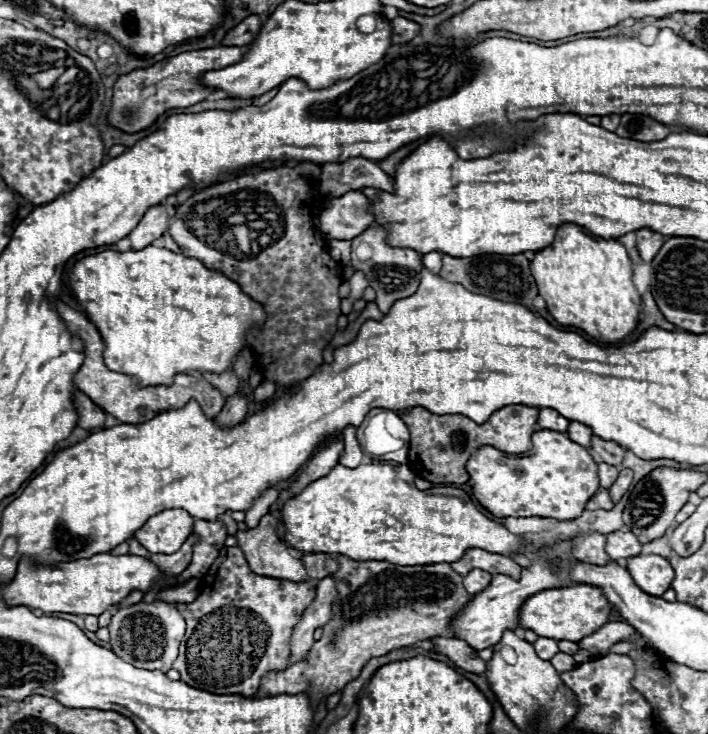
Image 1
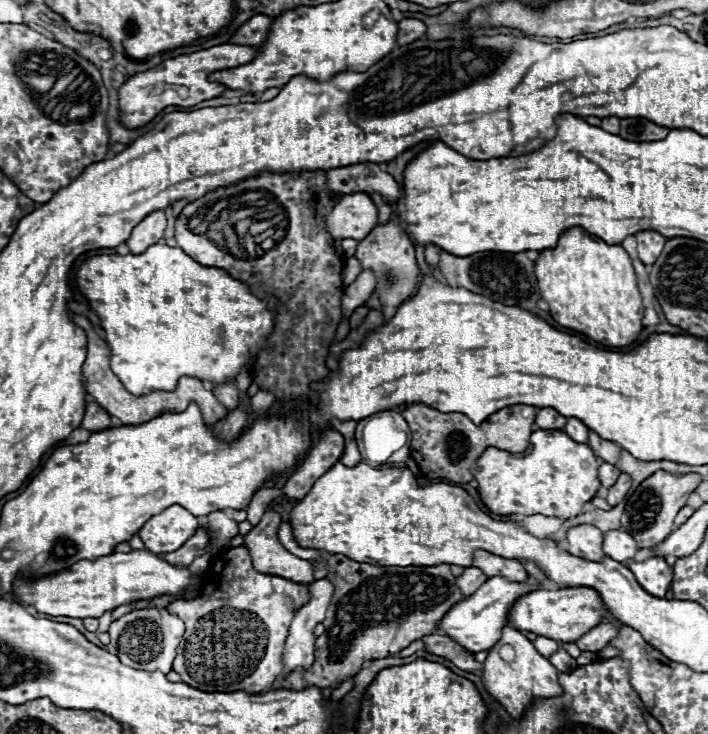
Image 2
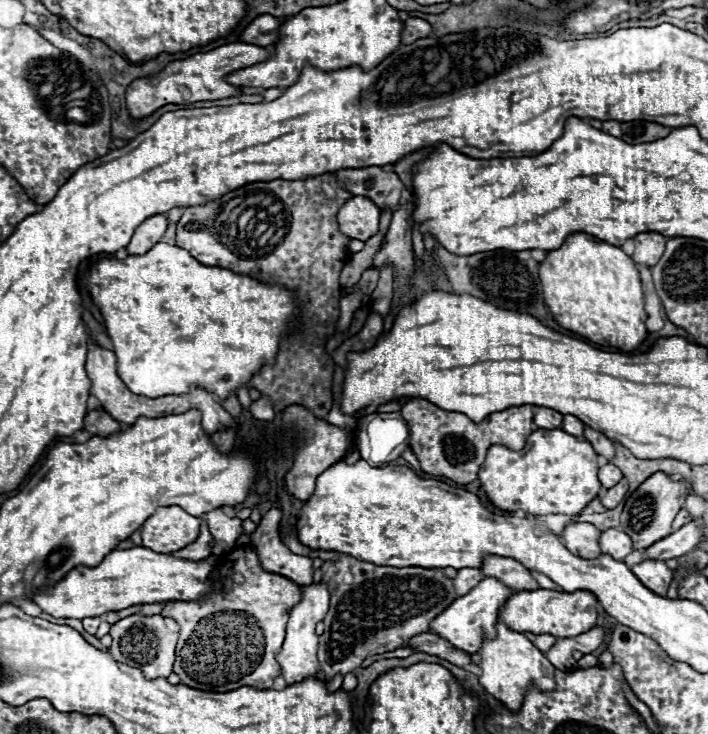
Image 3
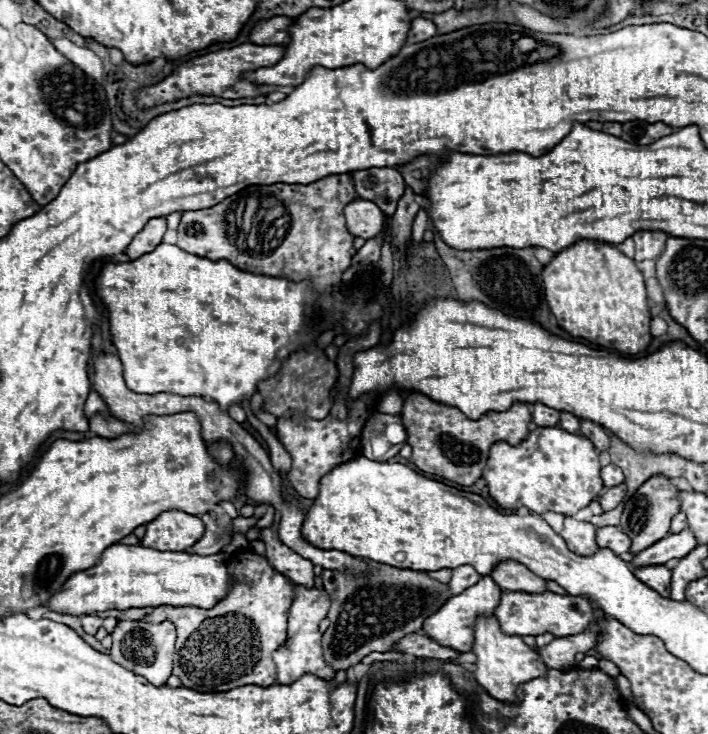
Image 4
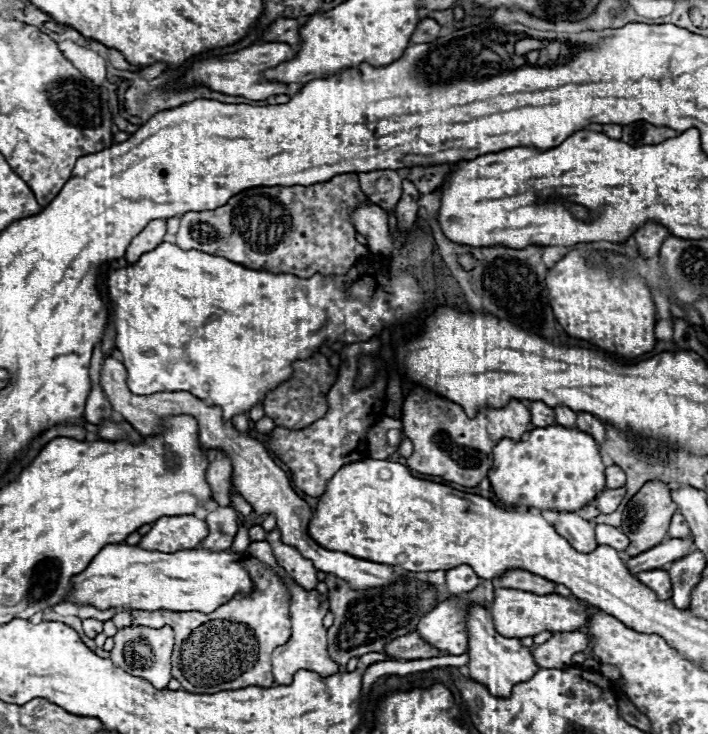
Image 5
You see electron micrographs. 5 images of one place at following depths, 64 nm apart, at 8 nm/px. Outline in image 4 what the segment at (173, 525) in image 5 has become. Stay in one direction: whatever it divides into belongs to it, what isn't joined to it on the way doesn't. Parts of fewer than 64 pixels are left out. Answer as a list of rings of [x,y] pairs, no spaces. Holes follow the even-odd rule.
[[[182,510],[160,512],[152,522],[146,524],[142,546],[154,550],[186,550],[204,534],[204,524],[198,516]]]

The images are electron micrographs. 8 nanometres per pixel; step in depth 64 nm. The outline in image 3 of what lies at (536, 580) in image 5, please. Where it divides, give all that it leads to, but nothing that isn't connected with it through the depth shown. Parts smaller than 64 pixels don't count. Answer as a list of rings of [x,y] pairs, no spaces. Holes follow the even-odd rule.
[[[486,556],[482,562],[482,572],[486,576],[494,576],[502,580],[506,586],[516,590],[538,590],[538,584],[532,578],[530,570],[512,558]]]

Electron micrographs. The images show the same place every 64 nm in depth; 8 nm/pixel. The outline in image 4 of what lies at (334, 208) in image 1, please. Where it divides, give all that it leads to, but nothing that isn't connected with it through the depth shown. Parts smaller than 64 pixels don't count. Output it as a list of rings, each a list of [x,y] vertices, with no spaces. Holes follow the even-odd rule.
[[[356,198],[354,202],[350,202],[350,206],[346,206],[344,210],[344,218],[346,218],[346,228],[350,230],[350,234],[358,238],[370,240],[382,232],[384,212],[370,200]]]

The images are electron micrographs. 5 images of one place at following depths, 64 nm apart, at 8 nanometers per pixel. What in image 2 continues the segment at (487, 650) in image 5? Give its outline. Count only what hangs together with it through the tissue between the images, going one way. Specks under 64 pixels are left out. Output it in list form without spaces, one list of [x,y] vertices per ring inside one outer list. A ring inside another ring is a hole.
[[[510,626],[502,630],[502,640],[488,650],[482,678],[484,678],[486,690],[506,708],[506,712],[512,718],[522,718],[522,714],[526,712],[526,706],[530,706],[534,698],[556,698],[558,694],[562,694],[562,686],[558,684],[558,670],[544,656],[536,652],[536,648],[526,636],[522,636],[516,628],[510,628]],[[504,644],[510,644],[514,648],[516,652],[514,662],[504,662],[500,658],[498,650]]]

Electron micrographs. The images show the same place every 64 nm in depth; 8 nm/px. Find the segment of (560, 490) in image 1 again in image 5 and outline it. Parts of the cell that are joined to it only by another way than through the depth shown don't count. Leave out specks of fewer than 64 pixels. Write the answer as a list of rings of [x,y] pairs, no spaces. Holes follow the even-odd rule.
[[[534,428],[526,440],[500,440],[494,446],[494,462],[488,480],[504,506],[528,506],[536,510],[580,510],[606,488],[604,464],[592,436],[564,428]]]

